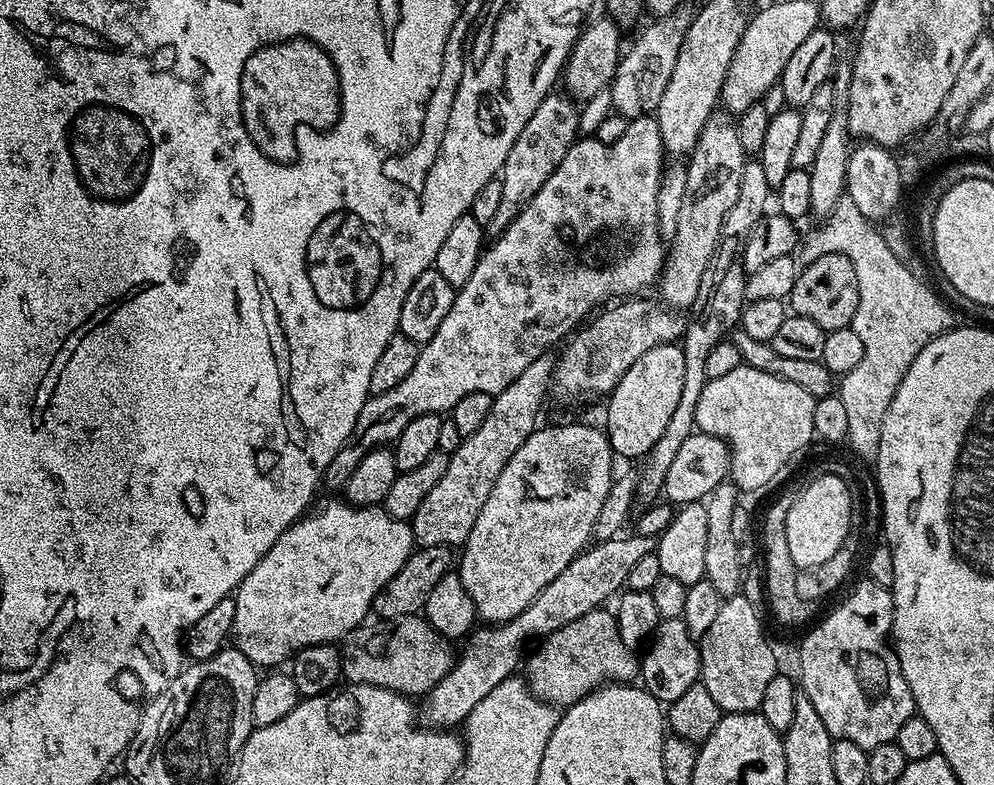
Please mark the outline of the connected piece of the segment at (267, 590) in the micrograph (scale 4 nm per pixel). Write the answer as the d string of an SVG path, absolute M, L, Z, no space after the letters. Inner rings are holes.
M347 502L328 504L317 516L305 515L280 535L278 542L246 574L234 593L234 622L231 639L234 647L257 669L272 670L306 646L336 644L348 633L365 623L372 612L372 603L402 570L414 551L412 525L406 520L396 520L380 506L353 506Z

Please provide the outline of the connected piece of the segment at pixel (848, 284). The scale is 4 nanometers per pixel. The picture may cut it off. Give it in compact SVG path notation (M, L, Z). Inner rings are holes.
M826 254L813 264L804 264L790 297L791 311L802 318L810 318L810 322L818 322L825 333L849 327L859 305L858 274L854 274L850 258L842 254Z

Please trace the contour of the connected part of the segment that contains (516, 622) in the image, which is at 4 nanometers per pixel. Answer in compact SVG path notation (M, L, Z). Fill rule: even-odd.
M626 535L601 540L585 548L573 558L570 566L566 566L566 570L562 570L562 574L558 574L558 578L554 578L554 582L550 582L550 586L542 589L538 598L534 598L522 614L504 624L477 627L463 645L464 653L461 656L459 653L446 678L442 678L442 682L438 682L423 697L424 709L419 709L419 719L433 730L452 730L463 725L470 710L474 710L474 706L478 706L478 702L482 702L482 698L486 698L498 682L506 682L506 678L517 675L516 667L525 663L529 649L562 626L570 626L574 618L582 618L582 614L590 614L601 607L605 603L603 600L611 601L625 587L626 574L630 574L632 567L644 555L656 550L657 537Z

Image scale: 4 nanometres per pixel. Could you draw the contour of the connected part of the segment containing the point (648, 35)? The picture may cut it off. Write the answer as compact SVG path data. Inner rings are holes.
M681 6L671 16L653 19L653 24L629 48L627 45L626 51L620 57L620 65L616 68L616 77L610 85L612 106L619 115L635 118L655 113L658 102L662 102L662 94L666 94L670 74L674 74L674 62L678 62L682 38L693 15L693 9Z

